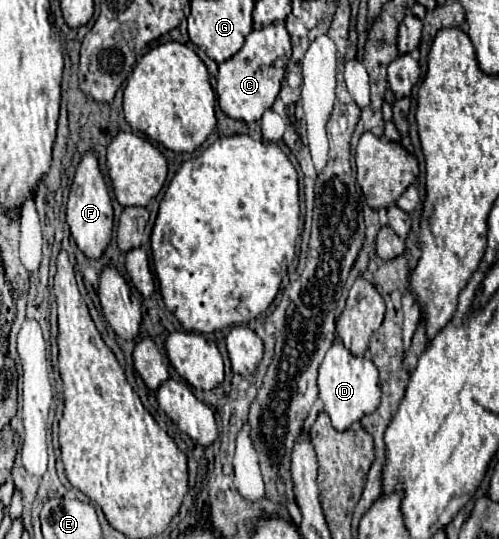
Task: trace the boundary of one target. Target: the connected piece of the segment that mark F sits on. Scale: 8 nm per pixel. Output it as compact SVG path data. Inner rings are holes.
M87 151L87 155L81 159L75 171L75 177L69 189L69 199L67 199L67 225L69 225L71 237L75 239L77 247L83 251L85 257L99 259L103 255L103 251L107 249L111 241L113 207L111 207L111 197L93 151Z

